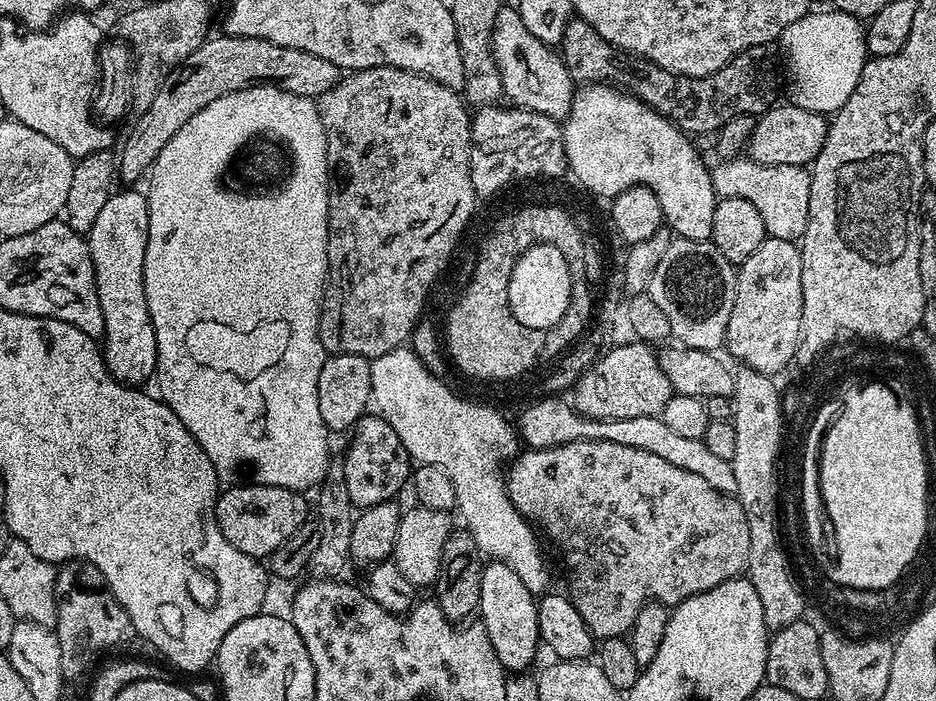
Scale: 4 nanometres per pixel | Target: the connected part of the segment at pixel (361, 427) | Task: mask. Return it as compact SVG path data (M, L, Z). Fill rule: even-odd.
M379 414L361 416L356 427L351 429L348 449L343 455L345 478L353 505L363 510L387 500L395 501L410 480L410 457L402 438L394 434L394 426Z

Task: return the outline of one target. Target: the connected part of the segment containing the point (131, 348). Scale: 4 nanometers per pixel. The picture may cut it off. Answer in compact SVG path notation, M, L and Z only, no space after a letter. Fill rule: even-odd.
M113 191L102 206L94 226L86 234L88 249L96 271L98 302L102 302L104 335L102 351L108 373L120 384L144 386L153 379L158 358L154 322L146 306L144 259L148 241L148 197L143 191Z

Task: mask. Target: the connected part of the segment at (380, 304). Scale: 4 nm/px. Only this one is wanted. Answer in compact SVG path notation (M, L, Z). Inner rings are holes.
M364 68L360 72L349 71L347 74L341 75L339 82L330 90L326 90L326 94L322 94L318 98L318 107L320 109L320 117L322 118L322 126L326 134L326 150L328 151L328 279L324 282L324 297L320 303L320 321L318 322L318 330L320 331L320 341L324 347L325 353L335 354L358 354L359 356L367 356L375 358L382 354L390 354L390 350L407 345L409 343L412 332L417 322L425 315L424 303L428 300L428 291L436 284L436 279L440 276L440 271L448 264L448 259L452 256L452 251L456 248L456 243L465 233L461 227L462 224L470 224L473 219L472 210L478 203L476 191L473 183L470 182L470 154L472 153L472 121L470 119L469 109L466 107L465 101L462 99L459 91L442 86L438 82L434 82L430 78L420 76L417 72L410 70L402 70L401 68Z

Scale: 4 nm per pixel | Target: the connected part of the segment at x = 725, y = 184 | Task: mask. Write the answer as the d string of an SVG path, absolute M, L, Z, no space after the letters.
M749 158L720 160L710 168L712 185L720 198L746 198L762 214L768 236L799 241L806 230L810 210L812 173L802 165L762 165Z

